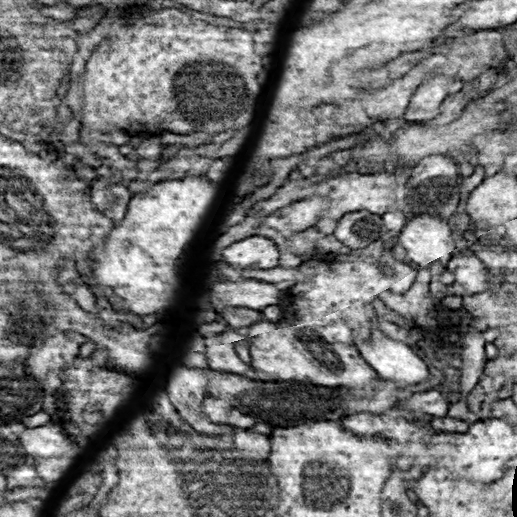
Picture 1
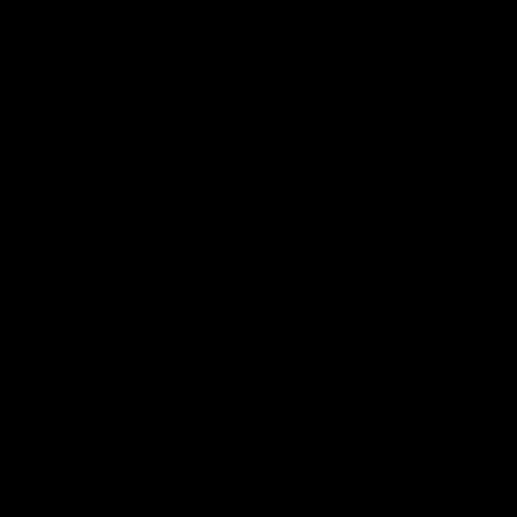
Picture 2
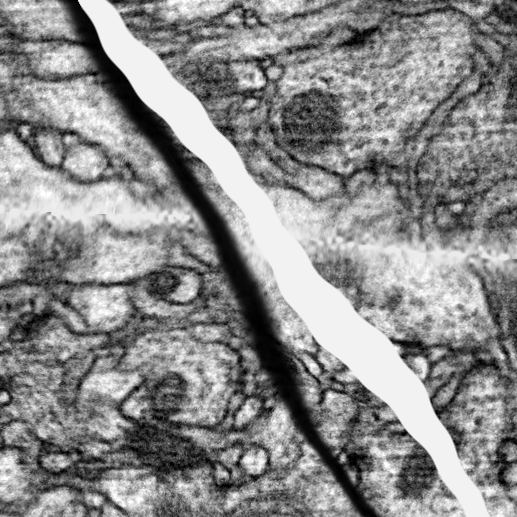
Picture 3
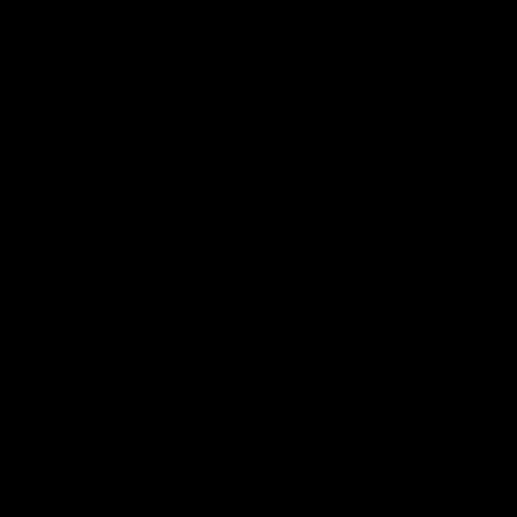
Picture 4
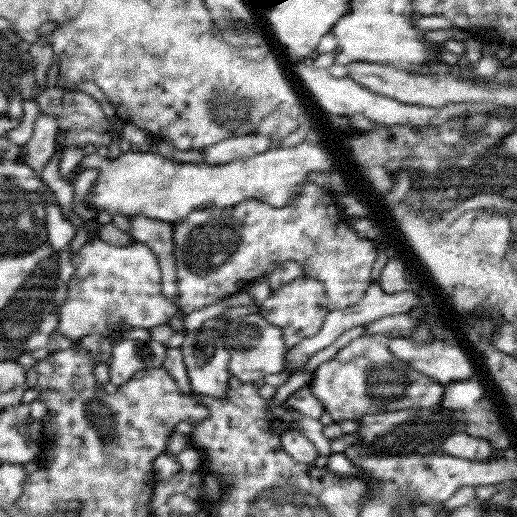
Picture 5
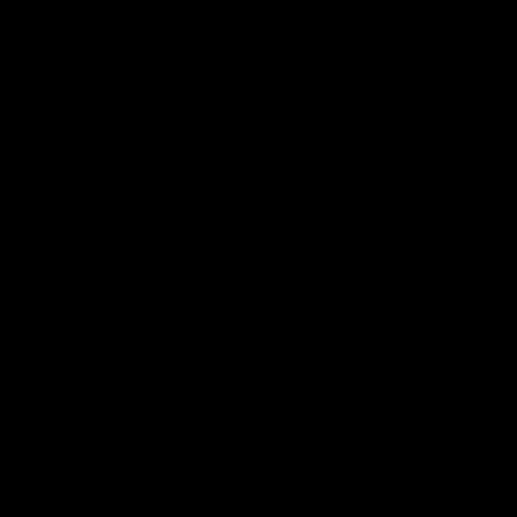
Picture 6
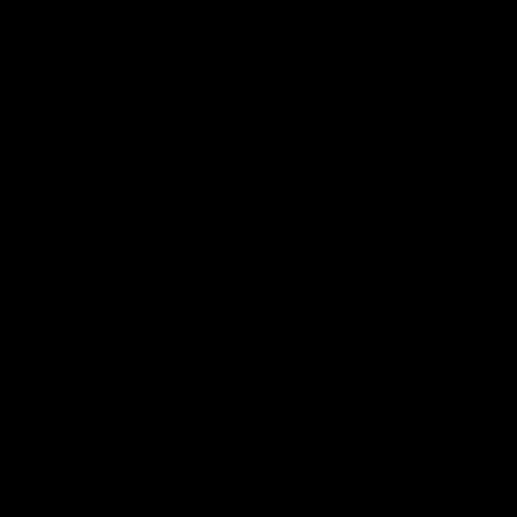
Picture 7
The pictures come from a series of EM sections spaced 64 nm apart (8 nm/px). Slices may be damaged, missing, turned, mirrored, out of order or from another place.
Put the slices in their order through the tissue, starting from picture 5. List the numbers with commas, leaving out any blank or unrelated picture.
5, 3, 1

